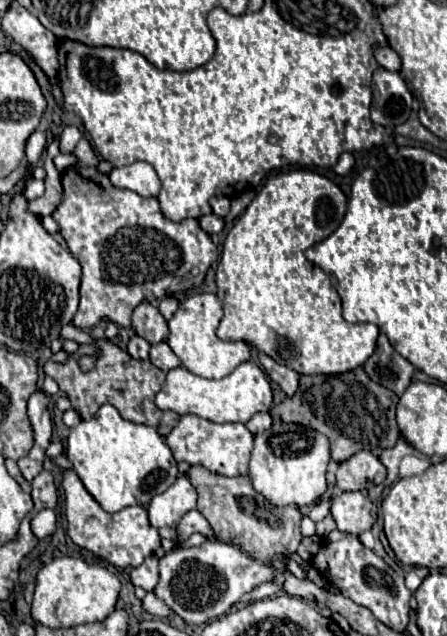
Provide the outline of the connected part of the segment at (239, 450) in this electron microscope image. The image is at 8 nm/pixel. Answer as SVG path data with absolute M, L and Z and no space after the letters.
M182 415L178 425L166 435L166 445L172 449L176 461L186 461L190 465L204 465L216 475L236 477L248 475L248 461L252 453L252 433L242 423L212 423L196 415Z

